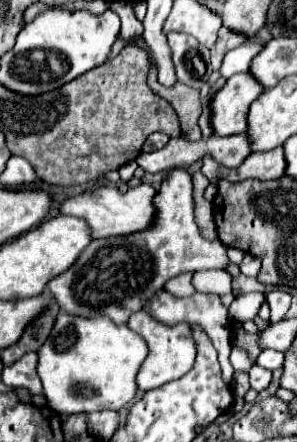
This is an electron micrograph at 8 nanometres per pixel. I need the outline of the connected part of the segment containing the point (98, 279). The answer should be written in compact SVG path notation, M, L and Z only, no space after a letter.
M171 170L153 198L155 218L149 228L129 236L93 240L69 270L47 284L59 308L73 316L93 318L101 314L115 324L125 324L133 312L147 306L155 292L163 290L169 278L185 272L225 268L229 262L227 248L219 240L209 242L199 234L193 220L191 190L193 186L187 170Z

